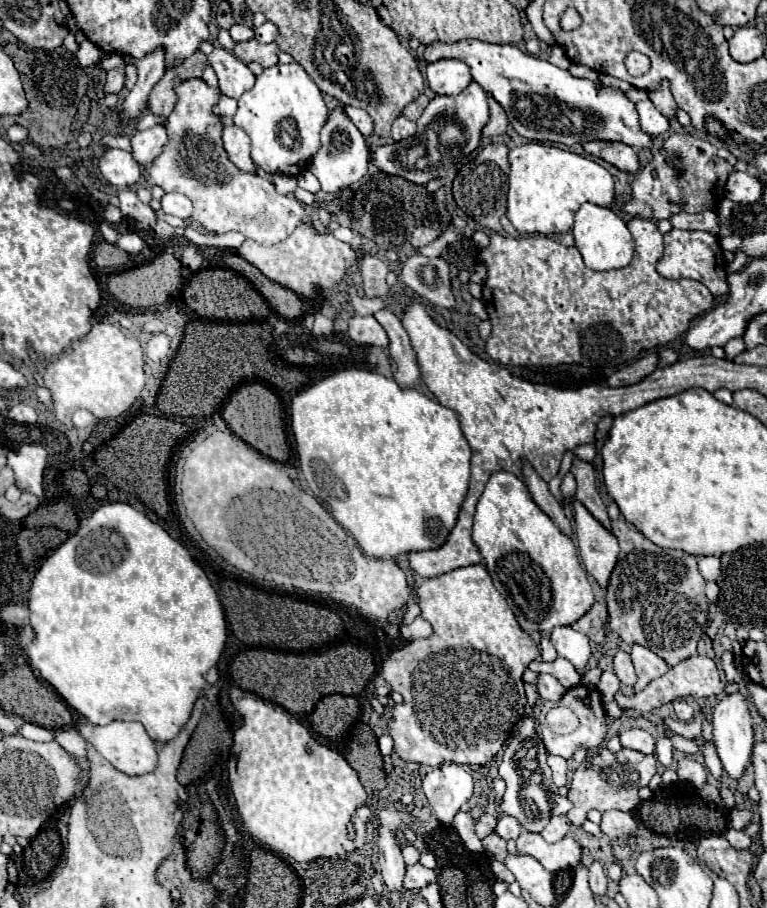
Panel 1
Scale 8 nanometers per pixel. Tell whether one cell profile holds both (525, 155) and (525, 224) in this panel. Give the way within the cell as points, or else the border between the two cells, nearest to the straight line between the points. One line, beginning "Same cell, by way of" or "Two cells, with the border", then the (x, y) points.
Same cell, by way of (531, 170), (532, 211), (520, 220)

